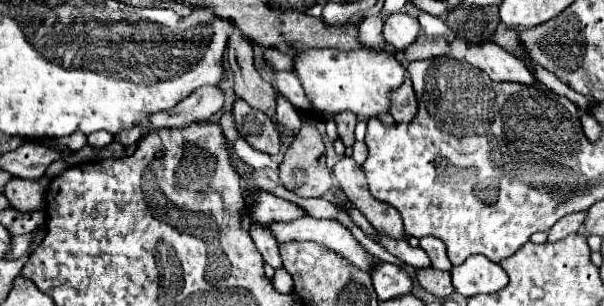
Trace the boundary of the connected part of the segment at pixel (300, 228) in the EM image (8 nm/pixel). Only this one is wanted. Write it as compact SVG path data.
M310 215L298 217L296 221L272 221L264 223L264 227L274 235L278 243L288 241L316 241L320 245L326 245L328 249L334 249L336 253L344 255L348 261L352 261L362 271L372 269L372 259L364 249L360 249L356 237L338 221L332 219L314 219Z

